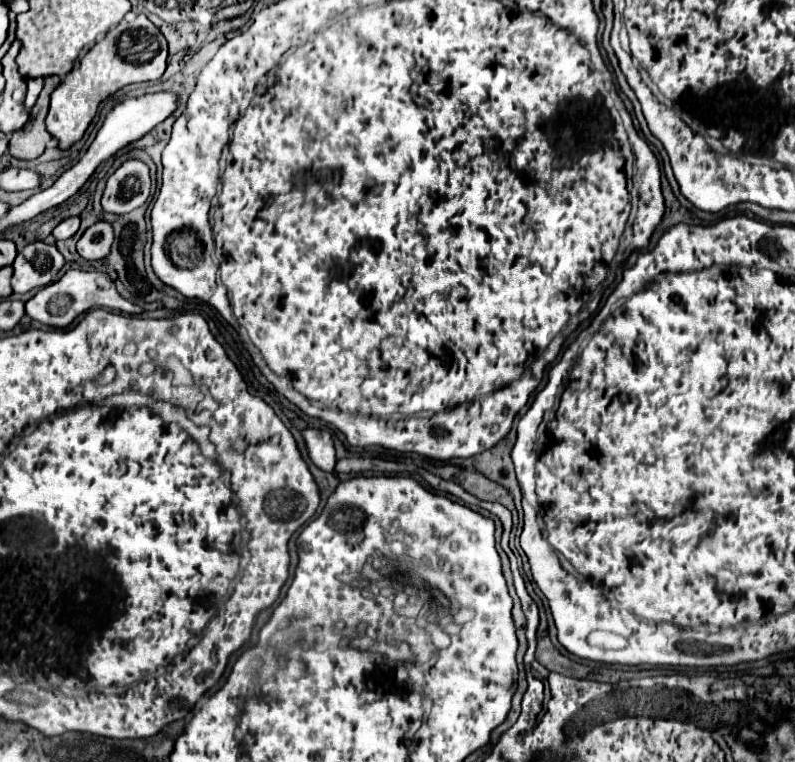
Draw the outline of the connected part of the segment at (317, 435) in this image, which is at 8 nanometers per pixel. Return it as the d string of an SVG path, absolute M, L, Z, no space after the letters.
M307 429L307 431L303 431L303 437L307 443L307 451L309 451L311 461L323 471L333 471L333 467L337 463L333 435L329 431Z

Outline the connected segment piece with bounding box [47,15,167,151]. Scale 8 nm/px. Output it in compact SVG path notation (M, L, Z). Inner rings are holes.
M139 15L133 23L121 21L117 27L113 27L87 51L79 65L71 73L67 73L59 87L51 93L47 131L59 141L59 149L65 151L83 137L89 123L97 115L97 107L109 95L131 83L161 79L161 75L165 73L165 59L167 41L145 15Z

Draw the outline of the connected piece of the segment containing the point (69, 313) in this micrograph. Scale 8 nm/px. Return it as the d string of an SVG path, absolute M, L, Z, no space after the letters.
M67 271L63 279L43 287L35 297L31 297L25 303L27 315L49 327L69 327L81 313L89 311L91 307L109 307L109 309L119 309L123 313L131 313L131 315L143 313L139 305L123 299L115 291L115 283L107 273L99 273L99 271Z

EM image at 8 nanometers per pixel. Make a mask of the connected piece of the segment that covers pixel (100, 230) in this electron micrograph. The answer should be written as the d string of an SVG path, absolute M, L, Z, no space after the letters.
M97 221L81 235L81 239L77 241L77 251L89 261L103 259L109 255L113 239L113 225L109 221Z

